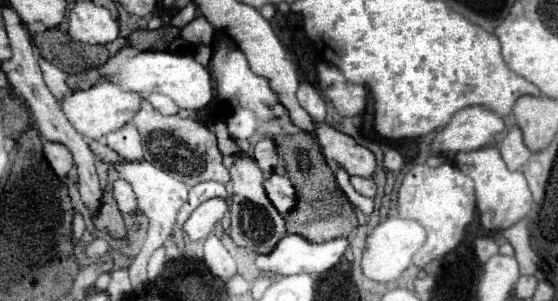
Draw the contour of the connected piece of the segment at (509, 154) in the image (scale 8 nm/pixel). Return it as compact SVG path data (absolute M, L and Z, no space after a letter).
M512 126L504 134L504 138L500 142L500 154L510 170L520 170L528 162L532 152L526 148L526 144L522 140L522 130L518 126Z

